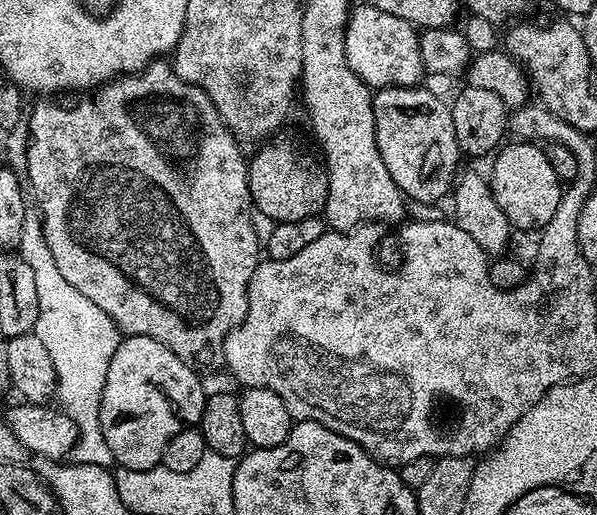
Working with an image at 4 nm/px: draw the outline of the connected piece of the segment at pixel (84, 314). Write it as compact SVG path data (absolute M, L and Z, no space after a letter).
M28 214L25 218L25 234L21 234L17 252L25 262L29 262L29 266L33 266L39 303L35 333L37 338L41 338L45 350L49 350L49 358L53 358L58 407L78 428L78 442L71 455L72 461L110 467L114 463L112 450L100 431L100 418L105 374L109 374L109 362L113 362L113 354L121 339L119 327L111 321L109 314L105 314L105 310L101 310L101 306L93 306L93 302L89 302L77 286L69 286L69 282L61 276L47 239L43 237L43 225L38 215Z

